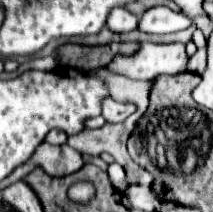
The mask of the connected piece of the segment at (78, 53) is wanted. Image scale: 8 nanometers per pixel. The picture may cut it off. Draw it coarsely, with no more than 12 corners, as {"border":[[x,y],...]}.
{"border":[[64,45],[58,57],[80,71],[106,67],[116,55],[136,53],[138,45]]}

